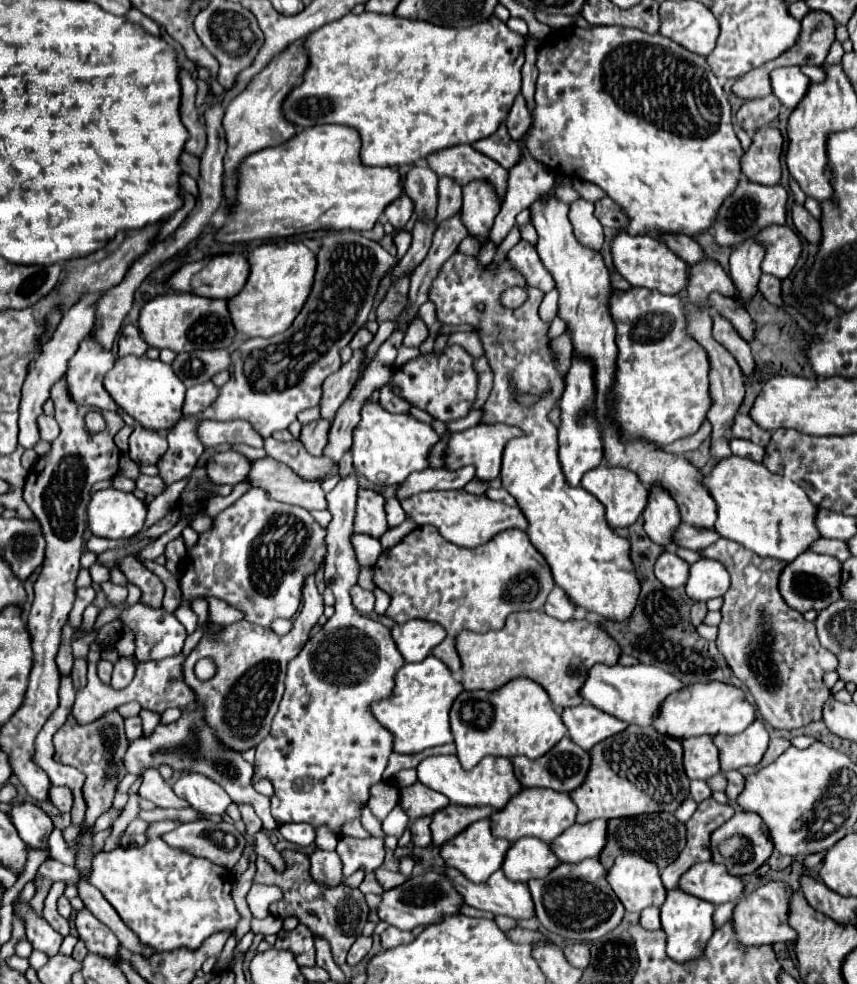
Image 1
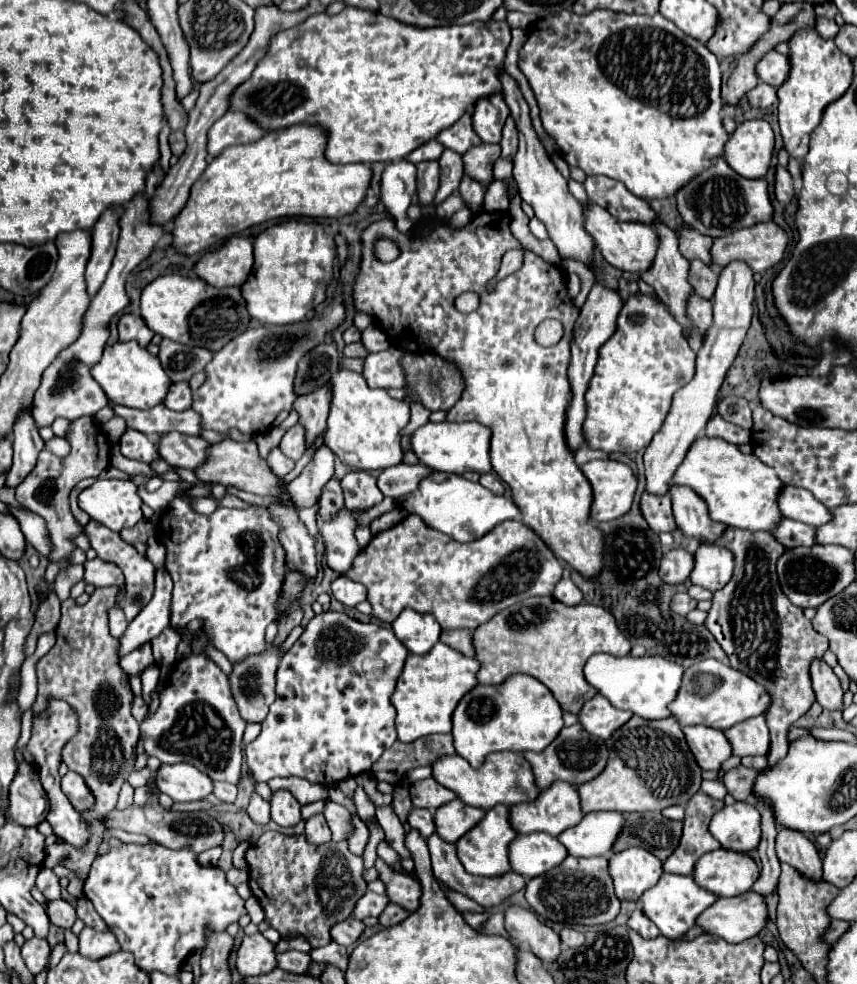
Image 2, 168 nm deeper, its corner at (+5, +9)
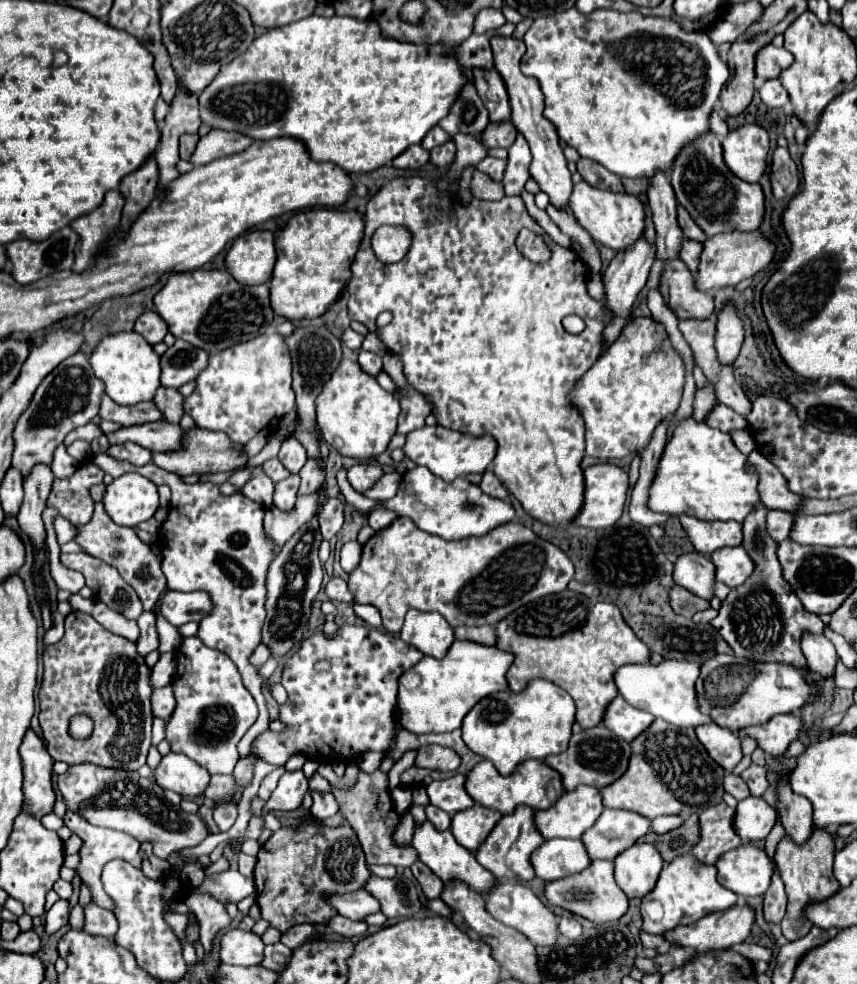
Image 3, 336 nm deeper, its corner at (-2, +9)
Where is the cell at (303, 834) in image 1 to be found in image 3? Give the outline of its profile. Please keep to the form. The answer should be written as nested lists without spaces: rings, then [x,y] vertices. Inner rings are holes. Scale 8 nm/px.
[[[302,770],[284,772],[266,804],[266,810],[296,810],[300,808],[306,792],[308,792],[308,780]]]

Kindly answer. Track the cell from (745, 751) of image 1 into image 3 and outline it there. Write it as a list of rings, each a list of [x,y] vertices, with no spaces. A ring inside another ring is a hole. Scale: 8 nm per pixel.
[[[780,714],[764,726],[750,726],[740,730],[740,736],[754,736],[766,754],[784,754],[788,746],[800,736],[804,720],[800,714]]]

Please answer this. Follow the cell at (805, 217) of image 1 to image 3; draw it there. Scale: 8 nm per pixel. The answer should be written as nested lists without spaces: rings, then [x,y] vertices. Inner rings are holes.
[[[778,146],[772,156],[772,168],[770,168],[770,182],[772,182],[772,192],[776,200],[782,200],[786,196],[794,196],[800,186],[798,170],[794,160],[788,154],[788,148]]]

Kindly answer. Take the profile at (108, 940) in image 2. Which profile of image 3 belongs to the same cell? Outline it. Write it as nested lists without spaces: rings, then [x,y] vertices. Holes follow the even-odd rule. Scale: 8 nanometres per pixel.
[[[88,902],[88,906],[84,906],[84,910],[86,910],[84,930],[88,930],[88,934],[106,934],[106,938],[112,938],[112,934],[116,934],[118,920],[116,920],[114,912],[104,910],[94,902]]]

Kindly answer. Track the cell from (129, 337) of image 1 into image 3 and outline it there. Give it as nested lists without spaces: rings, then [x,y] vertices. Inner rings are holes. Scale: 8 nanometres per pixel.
[[[150,310],[150,312],[144,312],[144,314],[136,320],[134,330],[136,330],[138,334],[142,334],[148,344],[154,346],[154,344],[162,342],[164,336],[168,334],[168,324],[166,324],[156,312]]]

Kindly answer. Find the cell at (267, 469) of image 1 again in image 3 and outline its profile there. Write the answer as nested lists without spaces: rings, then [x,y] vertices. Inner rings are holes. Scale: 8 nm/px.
[[[186,428],[182,436],[182,448],[176,452],[160,452],[152,456],[152,462],[168,472],[190,476],[190,474],[208,474],[208,472],[226,472],[226,470],[238,470],[246,464],[248,456],[240,448],[232,448],[234,444],[228,442],[226,434],[214,434],[212,430],[204,428]]]

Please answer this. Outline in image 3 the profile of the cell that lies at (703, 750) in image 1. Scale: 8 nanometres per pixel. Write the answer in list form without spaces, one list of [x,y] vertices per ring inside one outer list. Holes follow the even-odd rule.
[[[702,724],[696,728],[698,740],[704,744],[708,754],[724,766],[726,772],[732,772],[736,764],[742,760],[742,750],[740,750],[740,738],[730,732],[728,728],[722,728],[718,724]]]

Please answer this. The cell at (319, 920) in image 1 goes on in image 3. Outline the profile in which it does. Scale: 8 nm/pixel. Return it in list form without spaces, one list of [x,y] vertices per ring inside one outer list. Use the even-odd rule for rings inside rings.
[[[304,816],[298,828],[276,830],[260,848],[254,868],[256,904],[262,918],[280,932],[304,922],[328,924],[336,910],[326,904],[326,896],[332,892],[360,890],[368,878],[370,872],[362,846],[348,822],[330,828],[312,816]]]

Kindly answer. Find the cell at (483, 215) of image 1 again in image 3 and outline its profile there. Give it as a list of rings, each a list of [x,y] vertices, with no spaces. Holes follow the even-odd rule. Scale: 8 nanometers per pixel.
[[[490,122],[484,134],[480,134],[480,140],[488,148],[508,148],[516,140],[516,134],[518,130],[512,122]]]

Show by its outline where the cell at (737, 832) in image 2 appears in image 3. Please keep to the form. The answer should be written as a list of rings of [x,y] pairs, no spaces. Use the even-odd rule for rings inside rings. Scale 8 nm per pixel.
[[[748,796],[738,802],[734,826],[742,842],[764,840],[778,820],[778,812],[764,800]]]

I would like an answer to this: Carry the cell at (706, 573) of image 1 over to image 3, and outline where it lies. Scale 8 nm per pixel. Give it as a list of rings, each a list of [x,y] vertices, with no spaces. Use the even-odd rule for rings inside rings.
[[[742,546],[724,548],[712,554],[712,562],[716,566],[716,578],[730,588],[744,584],[754,572],[754,562]]]

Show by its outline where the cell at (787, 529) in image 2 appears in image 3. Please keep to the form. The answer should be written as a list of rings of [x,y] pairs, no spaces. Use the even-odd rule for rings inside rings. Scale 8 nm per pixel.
[[[770,510],[768,512],[768,534],[774,542],[782,542],[788,538],[788,530],[792,528],[792,514],[784,510]]]

